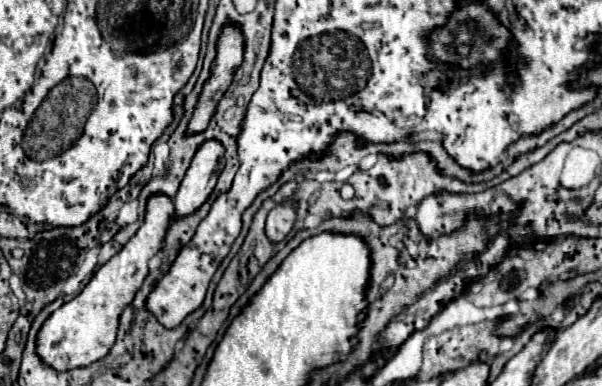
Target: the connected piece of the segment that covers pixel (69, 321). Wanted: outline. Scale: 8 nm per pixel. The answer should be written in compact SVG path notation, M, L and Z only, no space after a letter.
M152 196L146 206L146 218L136 236L116 256L112 256L104 266L100 266L88 286L74 300L60 306L46 320L46 324L38 332L36 344L36 352L46 364L58 370L84 368L110 352L116 340L120 314L134 300L144 278L148 276L148 260L162 248L166 230L172 220L172 212L174 206L168 196Z

